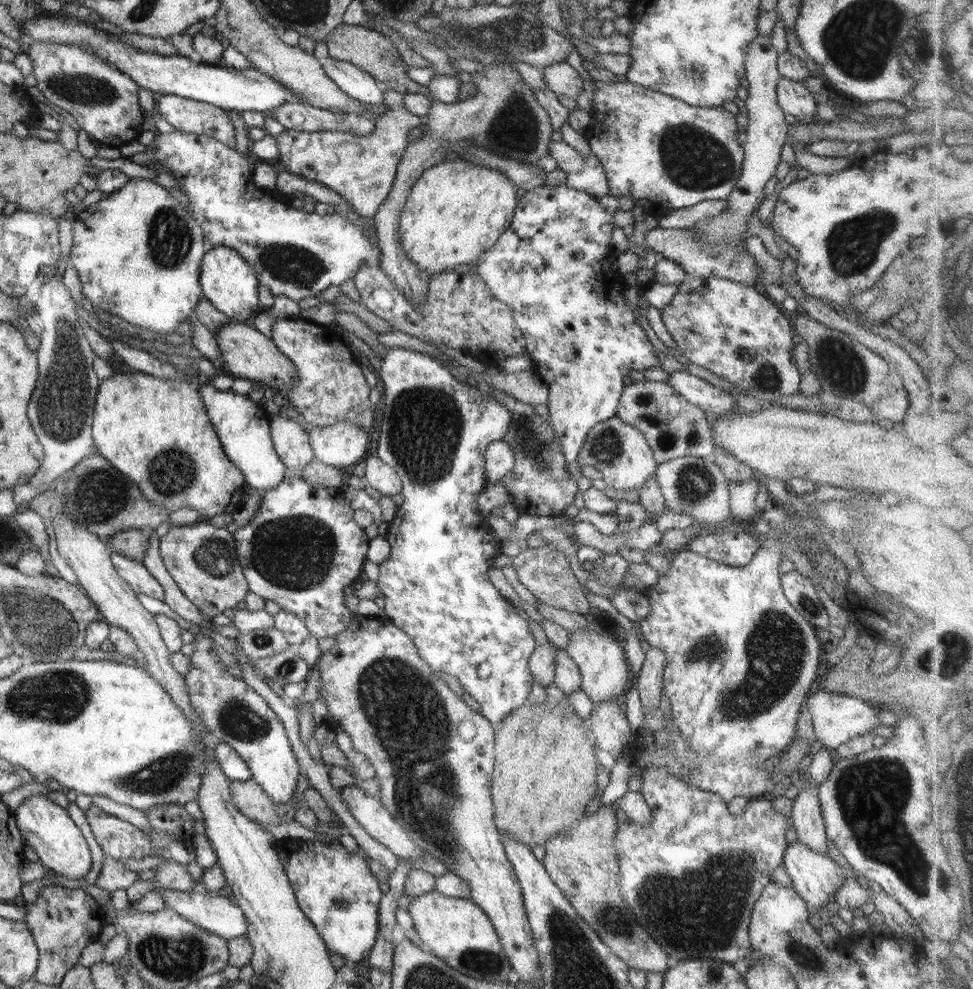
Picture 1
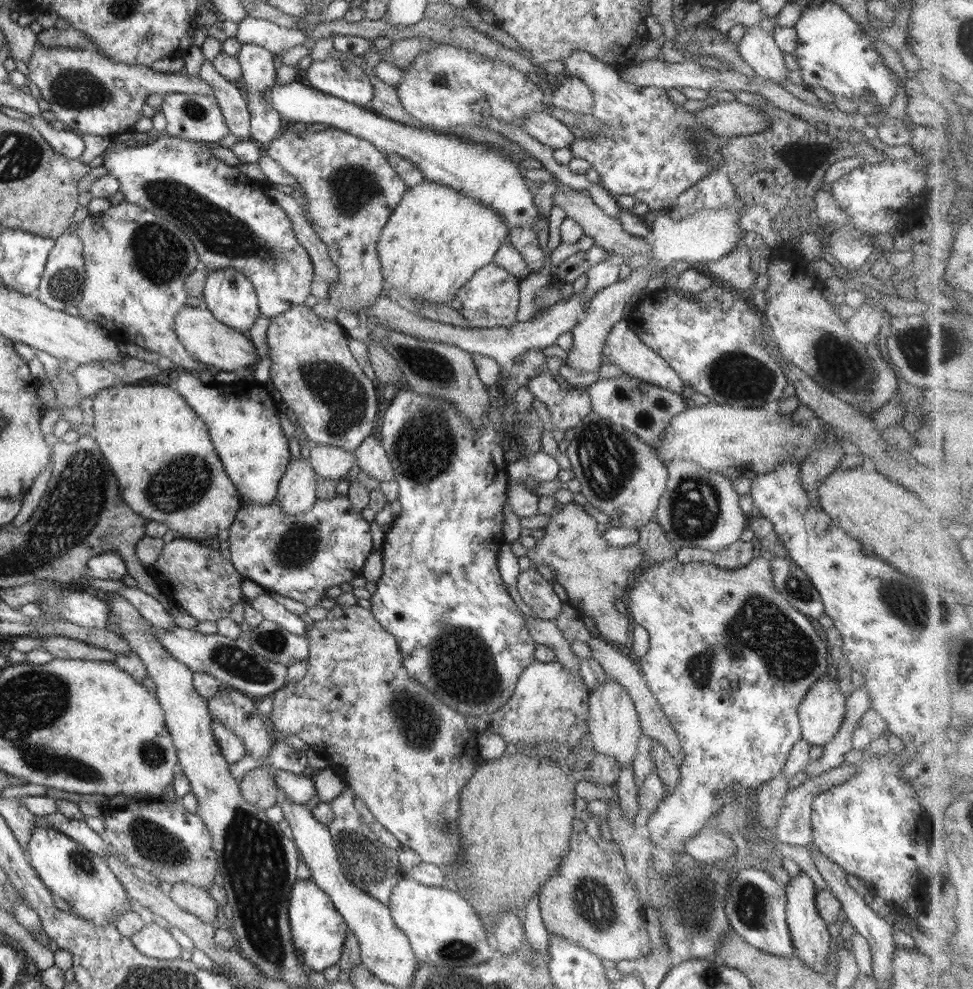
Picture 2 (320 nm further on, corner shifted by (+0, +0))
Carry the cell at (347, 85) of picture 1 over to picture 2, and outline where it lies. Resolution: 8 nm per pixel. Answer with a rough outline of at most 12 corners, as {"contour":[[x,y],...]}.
{"contour":[[346,60],[313,61],[311,88],[368,108],[374,87]]}

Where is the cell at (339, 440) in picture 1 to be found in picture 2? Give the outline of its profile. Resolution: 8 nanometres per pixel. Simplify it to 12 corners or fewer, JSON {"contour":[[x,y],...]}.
{"contour":[[312,447],[309,461],[319,477],[348,478],[357,463],[353,452]]}

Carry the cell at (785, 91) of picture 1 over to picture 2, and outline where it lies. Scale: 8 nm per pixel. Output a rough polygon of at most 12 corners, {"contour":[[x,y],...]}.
{"contour":[[750,27],[736,45],[758,77],[788,79],[783,52],[766,30]]}

